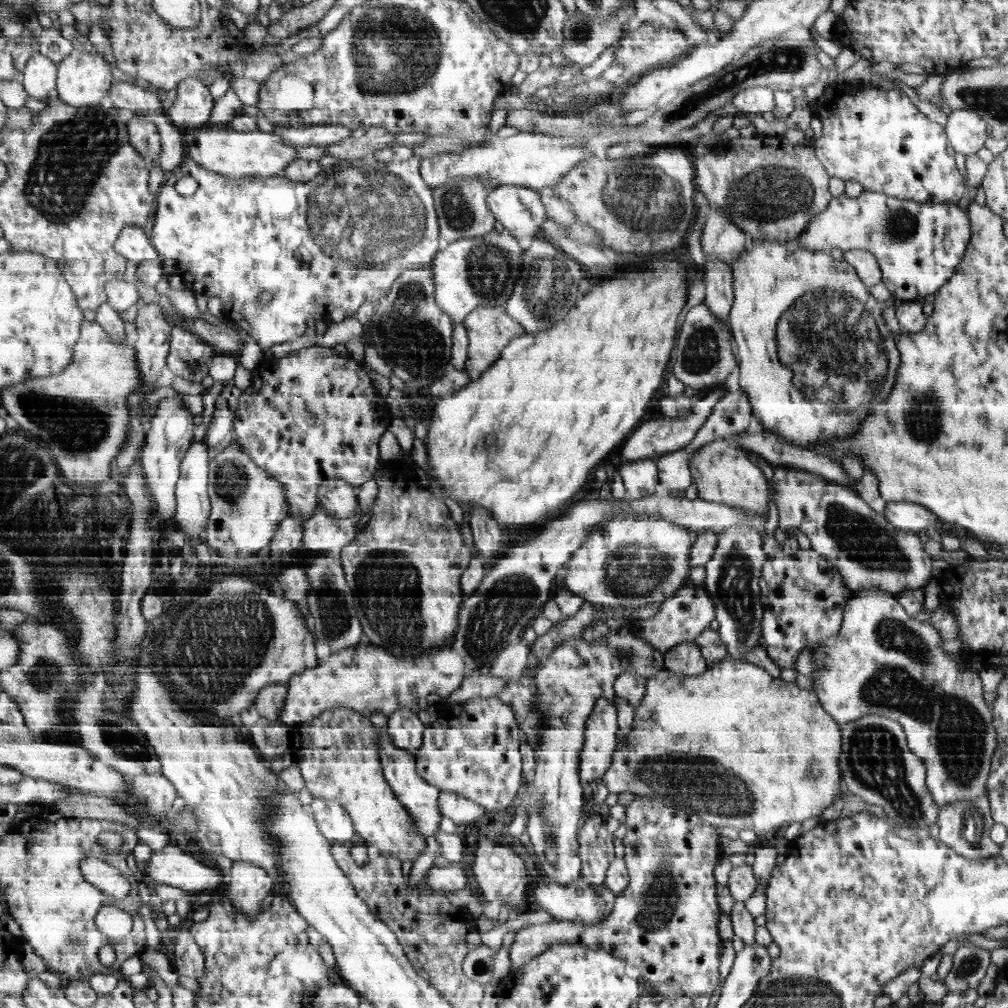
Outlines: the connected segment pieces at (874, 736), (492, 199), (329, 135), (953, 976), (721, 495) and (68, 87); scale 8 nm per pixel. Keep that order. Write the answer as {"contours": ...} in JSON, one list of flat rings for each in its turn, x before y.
{"contours":[[[863,716,855,722,839,726,841,730,841,752,839,752,839,776,855,798,869,806,877,806,883,810,883,816,889,818,893,824,901,828,911,828,911,830,931,830,933,824,939,824,939,804,935,802,935,796,927,788,927,766,911,754,911,748,907,746,907,736,903,726,885,716]],[[499,186,491,192,487,204,489,204,489,210,495,212,495,218,499,222,503,222,507,228,511,228,513,230,511,234,517,236,527,250,533,246,535,238,541,236,539,230,547,218,547,212,545,212,545,206,539,198,539,192,535,192,531,188,523,188,523,186]],[[273,122,271,134,281,136,287,146,325,148,329,144,339,144,341,140,349,138,349,134,353,134,353,130,347,126,333,126,333,124,313,124,313,126,291,128,291,126]],[[961,944,953,954,953,966,945,976,949,992,963,992,977,988,979,980,985,976,987,966,991,964,991,952,977,948,973,944]],[[713,440,697,448,689,458,689,472,691,482,697,490,697,500,767,512,767,482,761,476,761,470,747,460,743,450,731,448,725,444,725,440]],[[75,50,59,64,59,86,55,92,73,108,101,106,115,82,115,70,103,54]]]}

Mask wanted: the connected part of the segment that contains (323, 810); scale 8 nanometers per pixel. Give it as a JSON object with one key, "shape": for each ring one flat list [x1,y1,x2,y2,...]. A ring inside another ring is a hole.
{"shape":[[313,798,309,810,315,816,315,822,319,822,323,836,327,836,333,844,349,844,355,838,355,822,351,820,351,814,347,814,343,804]]}

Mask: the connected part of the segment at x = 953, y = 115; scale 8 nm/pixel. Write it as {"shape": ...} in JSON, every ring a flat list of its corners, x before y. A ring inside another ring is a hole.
{"shape":[[949,112,947,118,947,140,951,142,953,154,973,156,977,150,983,148,983,140,987,136,985,122,977,118,973,112]]}

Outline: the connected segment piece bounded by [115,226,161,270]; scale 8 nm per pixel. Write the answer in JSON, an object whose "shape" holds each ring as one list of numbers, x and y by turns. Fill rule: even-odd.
{"shape":[[131,226,125,228,123,234,119,236,115,250,125,256,129,262,135,262,137,270,141,266,141,262,145,260,157,260,161,254,157,252,157,248,153,246,151,238,147,238,145,230,141,230,139,226]]}

